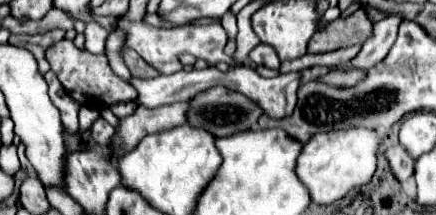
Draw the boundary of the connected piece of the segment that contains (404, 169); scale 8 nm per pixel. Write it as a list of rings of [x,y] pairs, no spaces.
[[[395,145],[385,151],[385,159],[391,167],[391,173],[397,181],[405,183],[413,175],[413,159],[407,155],[407,151],[401,145]]]

